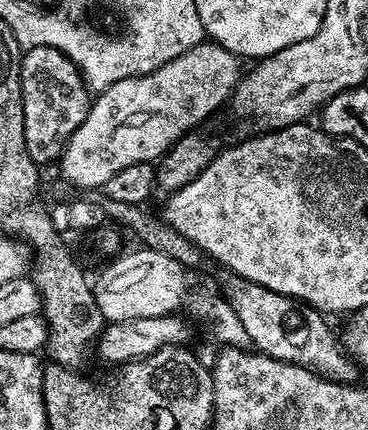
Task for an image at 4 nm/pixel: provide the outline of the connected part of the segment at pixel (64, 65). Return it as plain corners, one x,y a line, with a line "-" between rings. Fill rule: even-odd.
53,47
27,48
20,56
20,72
26,149
37,165
55,164
63,155
68,138
86,121
90,88
73,59

